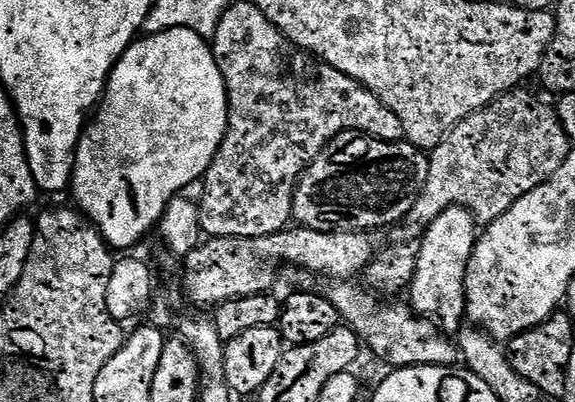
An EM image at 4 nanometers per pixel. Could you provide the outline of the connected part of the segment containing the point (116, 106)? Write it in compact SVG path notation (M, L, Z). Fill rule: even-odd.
M174 27L163 29L161 32L145 34L140 38L133 41L128 49L125 51L123 57L116 62L116 66L113 67L111 73L114 74L114 79L107 79L107 82L102 90L102 100L99 102L98 108L95 110L96 118L87 122L86 128L80 138L80 144L76 147L76 164L72 166L72 183L70 186L70 193L76 196L75 204L78 206L79 212L83 213L104 237L104 240L108 242L109 246L113 250L119 251L132 251L136 244L147 235L148 232L152 233L153 230L159 226L160 219L164 214L164 209L168 206L168 201L176 198L186 187L192 183L196 184L203 180L205 174L208 173L210 163L213 162L214 155L218 151L218 147L221 143L212 143L212 133L216 133L216 127L218 127L218 117L220 117L220 133L225 135L228 125L228 114L224 111L224 97L223 88L225 83L220 83L220 101L216 101L216 115L214 117L214 129L212 129L212 119L210 119L210 97L208 97L208 77L223 77L221 69L216 61L215 54L211 44L192 28Z

